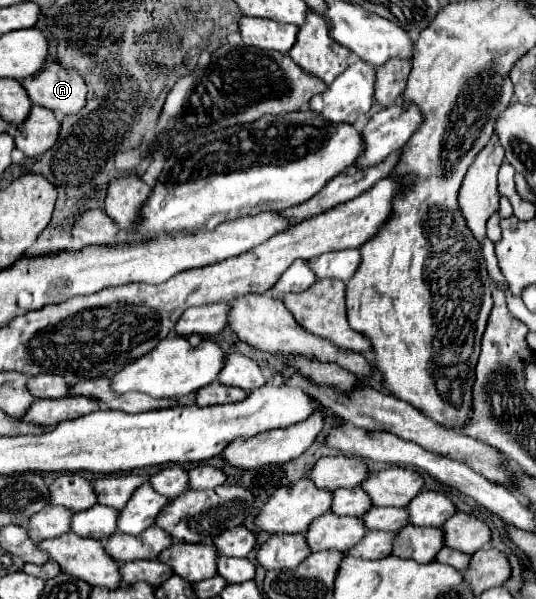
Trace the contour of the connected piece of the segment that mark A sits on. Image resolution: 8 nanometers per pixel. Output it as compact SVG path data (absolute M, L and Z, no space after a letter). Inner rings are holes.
M52 62L50 68L20 80L30 100L56 114L76 114L86 104L86 84L76 70Z

